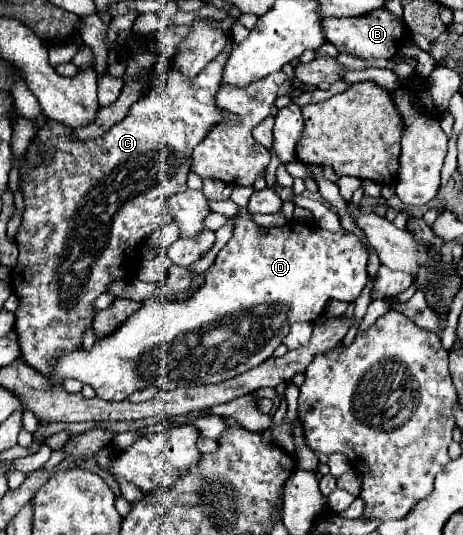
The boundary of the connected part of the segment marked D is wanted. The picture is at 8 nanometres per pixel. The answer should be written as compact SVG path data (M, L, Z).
M236 186L236 188L234 188L232 200L240 206L240 212L238 212L238 216L236 216L238 220L236 220L234 238L218 252L216 262L206 270L206 282L204 282L190 298L186 298L186 300L174 300L174 302L166 302L166 304L160 302L160 300L156 300L156 298L152 298L150 302L142 302L142 306L140 306L138 312L134 312L132 316L128 316L112 334L98 338L90 350L78 346L78 348L74 348L72 352L62 354L62 356L56 360L56 364L52 366L52 372L50 372L48 378L50 378L54 384L64 384L68 378L76 378L76 380L80 380L82 384L92 386L92 388L96 390L96 396L98 396L98 398L110 400L110 402L122 402L122 400L126 400L132 392L144 390L144 388L154 386L154 384L158 384L158 390L174 390L174 388L182 388L182 386L216 384L216 382L234 378L234 376L238 376L238 374L242 374L242 372L246 372L246 370L252 370L252 368L260 366L260 364L262 364L264 360L268 360L268 358L272 356L272 352L278 348L278 344L282 342L282 338L288 334L290 324L294 324L294 322L316 322L316 320L322 316L322 312L324 312L324 308L326 308L326 304L328 304L330 300L354 302L354 300L362 294L362 290L364 290L364 286L366 286L366 278L368 278L368 274L366 274L366 262L368 262L366 246L364 246L352 232L346 232L346 230L342 230L342 232L328 232L328 230L322 230L322 228L310 226L310 224L302 224L302 228L298 228L294 222L290 222L290 226L286 226L286 228L280 228L280 226L276 226L276 228L258 228L258 226L252 222L252 216L248 214L248 210L246 210L246 202L248 202L248 198L252 196L252 192L254 192L252 186L250 186L250 188L244 188L244 186Z

